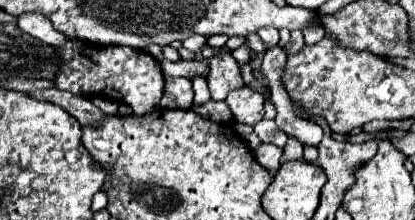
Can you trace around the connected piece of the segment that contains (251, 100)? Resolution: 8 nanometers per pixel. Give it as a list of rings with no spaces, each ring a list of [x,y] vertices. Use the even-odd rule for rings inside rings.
[[[241,87],[231,91],[225,97],[225,103],[229,105],[233,119],[237,123],[249,123],[255,125],[257,121],[263,119],[263,95],[249,89],[249,87]]]

